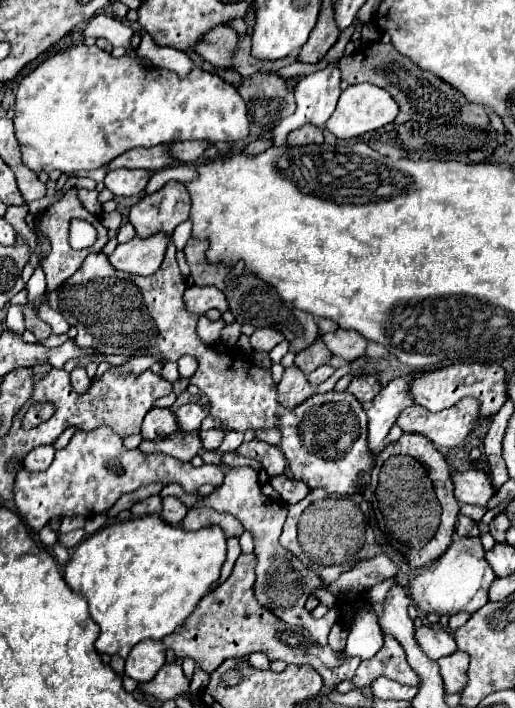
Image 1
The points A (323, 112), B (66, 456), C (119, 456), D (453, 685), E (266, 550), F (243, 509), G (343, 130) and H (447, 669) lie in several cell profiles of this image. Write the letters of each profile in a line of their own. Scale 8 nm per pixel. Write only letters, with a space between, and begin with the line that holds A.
A
B C
D H
E F
G

